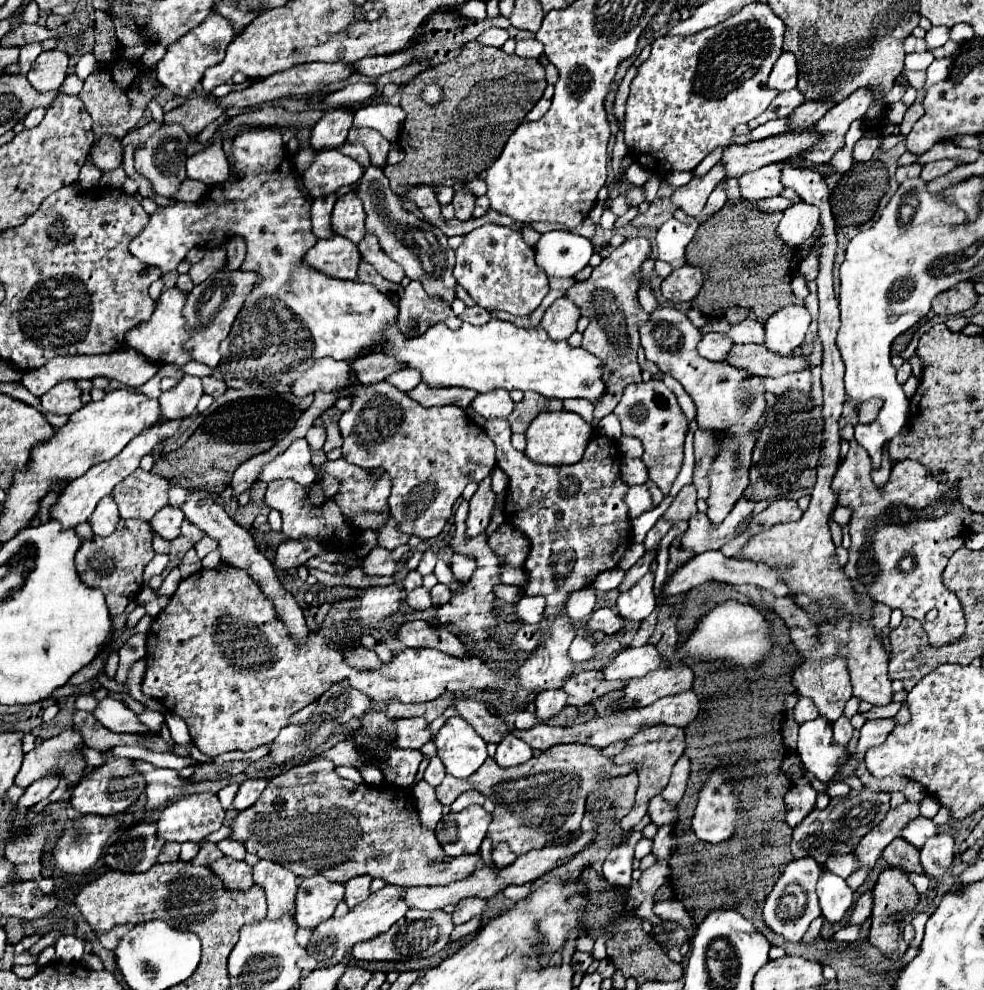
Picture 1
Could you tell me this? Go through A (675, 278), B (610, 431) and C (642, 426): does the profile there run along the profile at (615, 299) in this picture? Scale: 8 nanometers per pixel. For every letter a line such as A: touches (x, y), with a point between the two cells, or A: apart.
A: apart
B: touches (604, 416)
C: touches (622, 394)

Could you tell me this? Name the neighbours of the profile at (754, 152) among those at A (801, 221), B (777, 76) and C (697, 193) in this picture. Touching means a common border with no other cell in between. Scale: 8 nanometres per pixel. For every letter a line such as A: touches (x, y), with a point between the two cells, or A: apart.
A: apart
B: apart
C: touches (723, 169)

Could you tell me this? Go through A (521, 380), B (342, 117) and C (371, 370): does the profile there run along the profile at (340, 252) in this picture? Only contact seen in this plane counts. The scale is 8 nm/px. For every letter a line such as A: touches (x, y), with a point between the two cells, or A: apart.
A: touches (317, 269)
B: apart
C: apart

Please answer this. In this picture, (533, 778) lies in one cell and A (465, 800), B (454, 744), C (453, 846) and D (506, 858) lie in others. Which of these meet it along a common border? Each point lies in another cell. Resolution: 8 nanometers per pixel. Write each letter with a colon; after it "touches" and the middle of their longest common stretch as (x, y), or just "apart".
A: touches (465, 791)
B: touches (469, 775)
C: touches (489, 825)
D: touches (508, 847)

